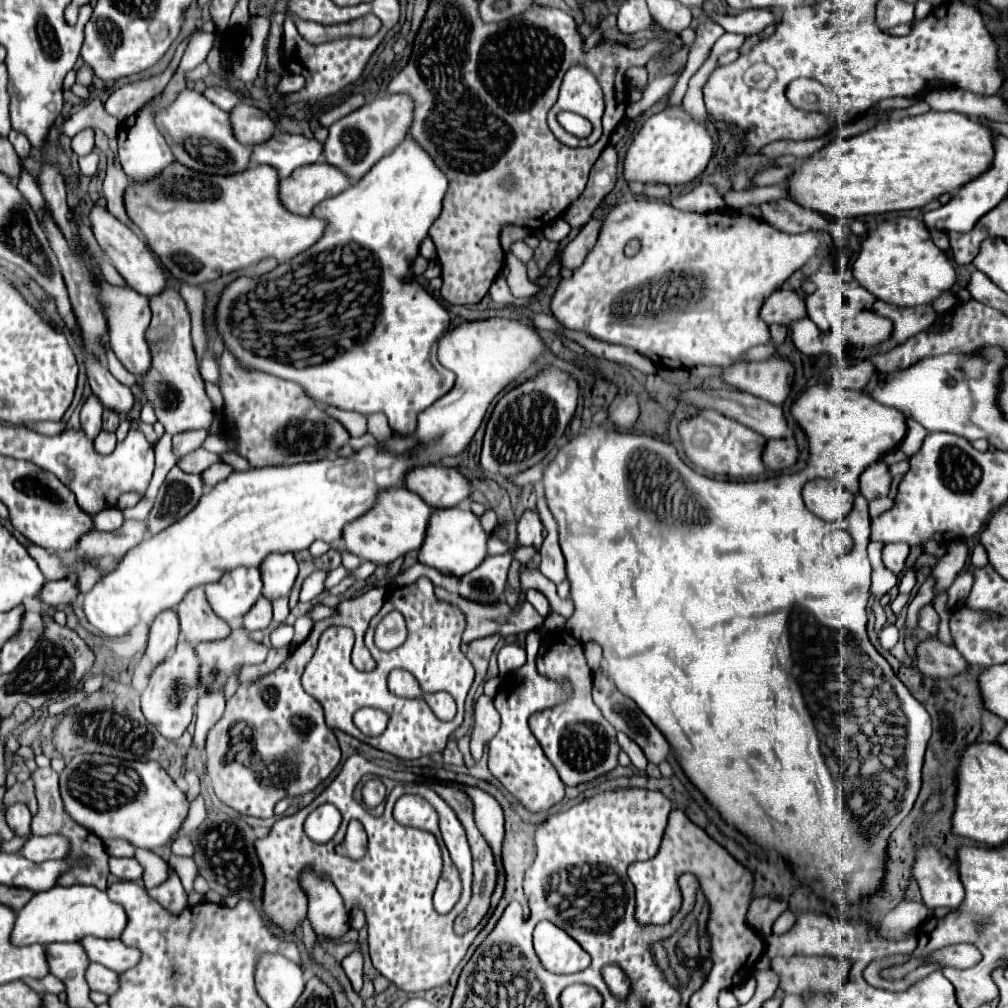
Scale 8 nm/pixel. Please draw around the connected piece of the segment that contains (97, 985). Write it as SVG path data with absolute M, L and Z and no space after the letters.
M91 963L85 971L85 981L89 989L105 995L113 995L113 991L117 991L117 979L119 979L117 973L109 971L107 967L101 967L99 963Z

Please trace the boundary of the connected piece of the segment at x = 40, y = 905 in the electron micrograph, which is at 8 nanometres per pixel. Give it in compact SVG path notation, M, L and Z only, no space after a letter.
M71 885L71 887L51 887L47 891L35 893L33 899L17 913L11 943L13 945L47 945L55 941L79 941L85 935L95 935L101 939L119 939L125 929L127 915L121 905L109 901L109 897L91 885Z

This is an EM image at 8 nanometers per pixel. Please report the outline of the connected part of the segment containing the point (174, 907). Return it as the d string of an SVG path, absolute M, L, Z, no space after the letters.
M171 871L171 877L163 885L151 889L147 895L151 899L155 899L157 903L161 903L171 913L181 913L185 907L189 907L187 905L187 893L185 893L181 880L175 871Z

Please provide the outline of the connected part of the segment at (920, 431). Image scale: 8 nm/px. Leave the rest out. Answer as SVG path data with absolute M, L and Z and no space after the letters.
M909 421L909 423L907 423L907 435L905 435L903 443L901 443L901 451L903 451L907 457L915 455L915 453L919 451L919 447L921 447L921 443L923 443L926 435L926 429L923 429L919 423Z

